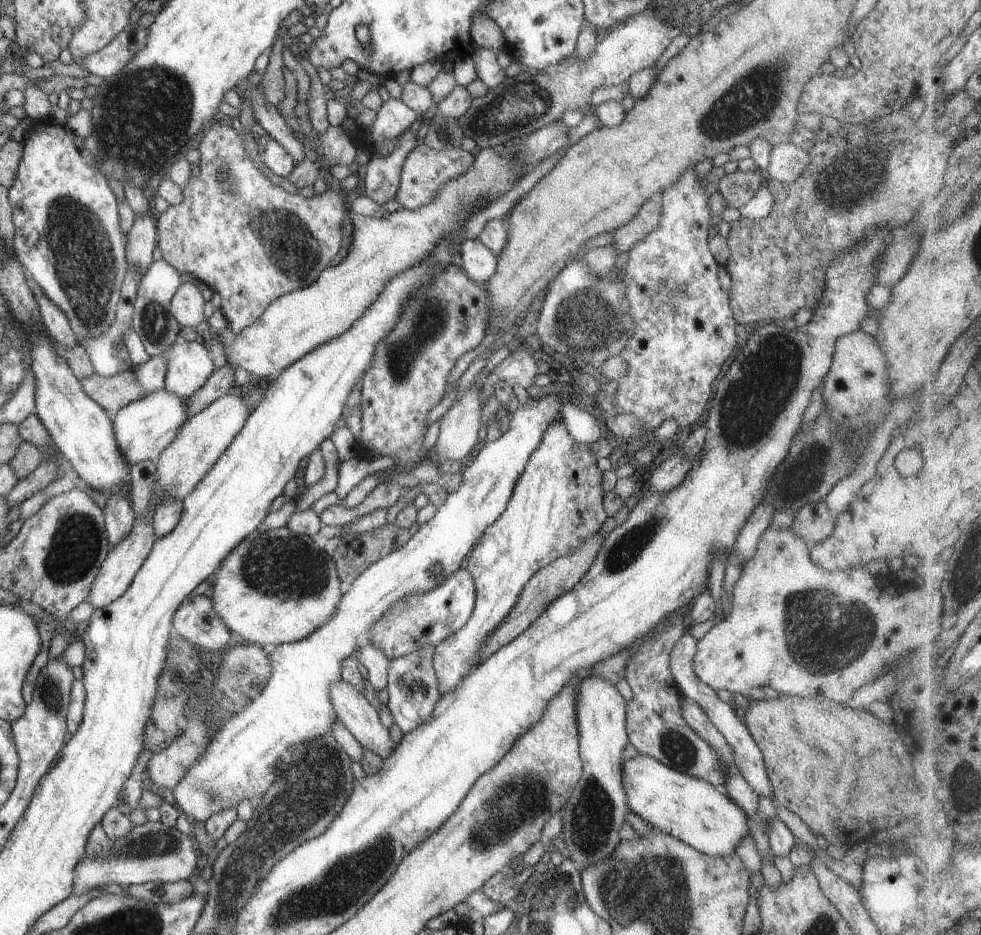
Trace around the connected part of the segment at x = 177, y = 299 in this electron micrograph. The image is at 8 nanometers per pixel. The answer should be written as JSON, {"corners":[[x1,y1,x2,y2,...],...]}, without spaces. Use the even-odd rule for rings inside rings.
{"corners":[[183,282,171,298,169,306,172,316,184,326,196,326,205,320,204,298,197,286,190,282]]}

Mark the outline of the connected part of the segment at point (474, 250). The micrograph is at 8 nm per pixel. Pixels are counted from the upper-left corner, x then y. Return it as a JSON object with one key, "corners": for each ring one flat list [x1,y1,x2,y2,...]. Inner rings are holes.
{"corners":[[478,238,461,244,462,269,475,283,484,285,494,274,498,256,486,248]]}

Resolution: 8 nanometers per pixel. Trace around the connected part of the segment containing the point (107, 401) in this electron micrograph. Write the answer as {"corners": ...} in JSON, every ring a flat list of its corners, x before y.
{"corners":[[134,370,110,376,94,373,80,382,84,392,112,415,152,393,139,385]]}

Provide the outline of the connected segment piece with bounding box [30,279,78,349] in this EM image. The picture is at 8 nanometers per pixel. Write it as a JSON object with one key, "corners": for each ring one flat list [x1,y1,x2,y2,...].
{"corners":[[34,279,30,280,31,289,34,291,36,300,43,318,43,323,50,334,50,338,58,341,62,346,71,349,78,344,74,331,62,310,56,308,53,302,46,298,44,291]]}

